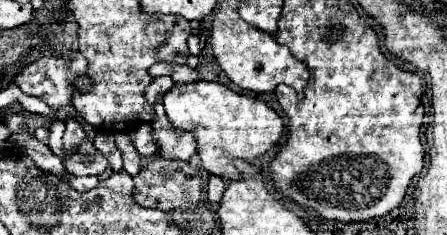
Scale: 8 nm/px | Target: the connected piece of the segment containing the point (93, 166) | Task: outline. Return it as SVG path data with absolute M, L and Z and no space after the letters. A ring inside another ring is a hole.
M82 141L74 153L64 157L64 169L76 177L100 175L106 169L106 165L106 157L90 141Z

